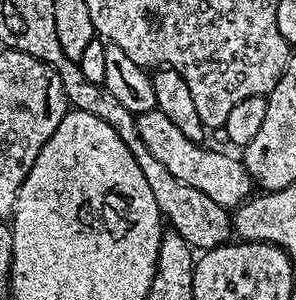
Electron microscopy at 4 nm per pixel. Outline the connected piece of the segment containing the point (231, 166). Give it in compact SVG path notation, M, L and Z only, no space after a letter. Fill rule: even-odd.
M161 111L141 112L136 115L135 125L137 134L141 134L141 142L177 178L180 184L193 186L193 190L201 190L201 194L209 194L213 202L217 202L222 208L235 210L239 208L252 195L253 181L247 173L247 167L244 166L242 159L226 156L223 152L214 152L211 148L202 148L202 143L185 138L169 118Z

